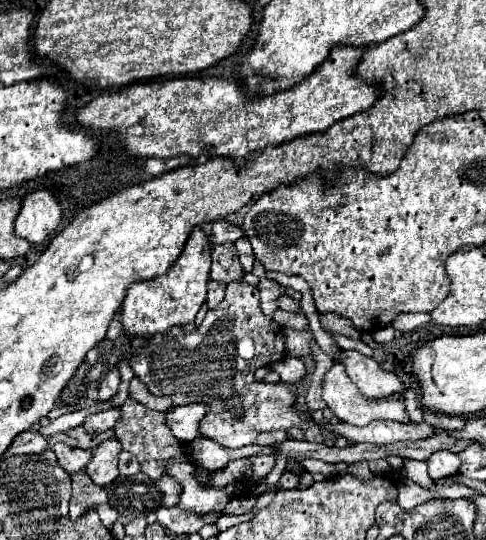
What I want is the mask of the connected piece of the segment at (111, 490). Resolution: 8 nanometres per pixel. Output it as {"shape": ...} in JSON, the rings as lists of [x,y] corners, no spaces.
{"shape":[[[138,472],[130,478],[118,476],[110,486],[106,486],[108,504],[120,514],[122,524],[148,516],[158,508],[172,508],[178,504],[180,484],[174,478],[162,476],[152,480],[144,472]]]}

